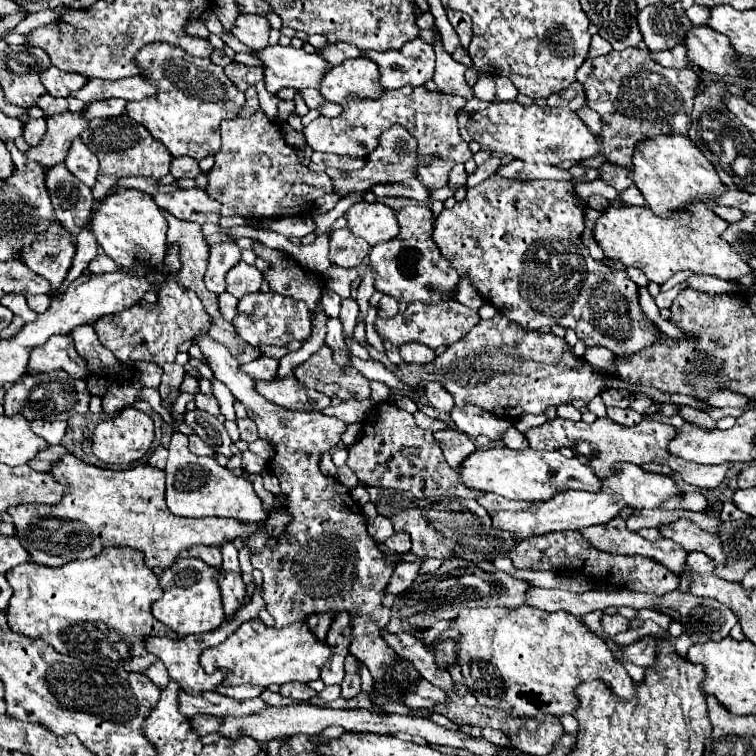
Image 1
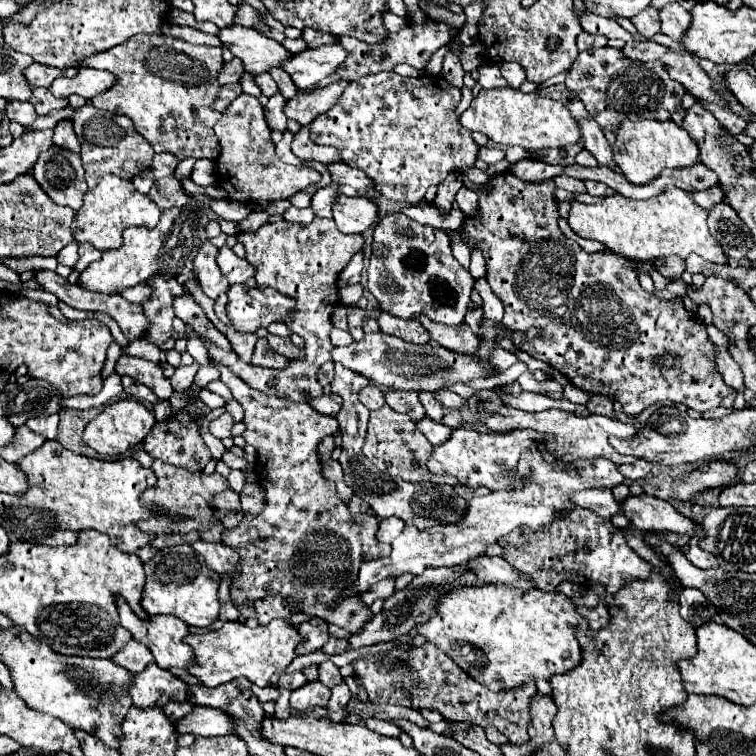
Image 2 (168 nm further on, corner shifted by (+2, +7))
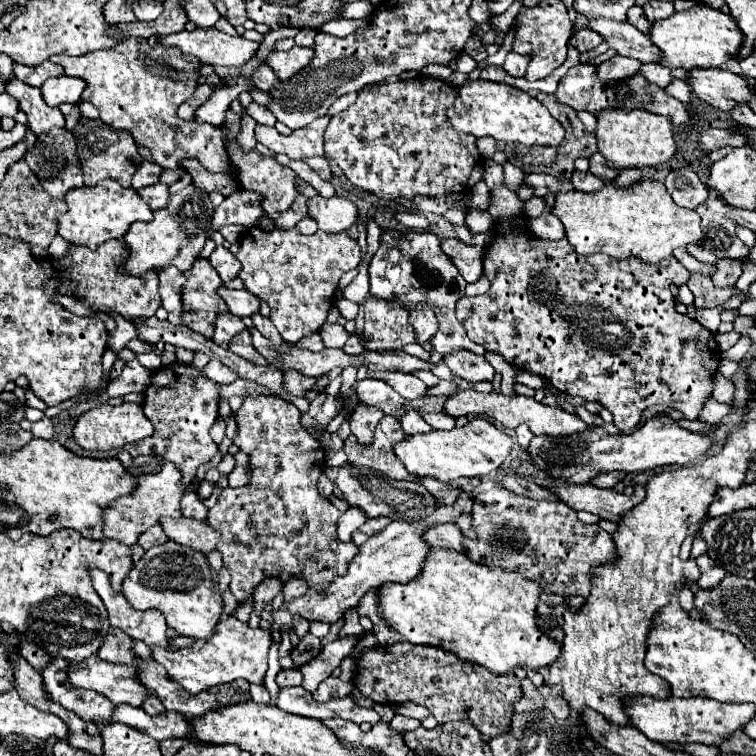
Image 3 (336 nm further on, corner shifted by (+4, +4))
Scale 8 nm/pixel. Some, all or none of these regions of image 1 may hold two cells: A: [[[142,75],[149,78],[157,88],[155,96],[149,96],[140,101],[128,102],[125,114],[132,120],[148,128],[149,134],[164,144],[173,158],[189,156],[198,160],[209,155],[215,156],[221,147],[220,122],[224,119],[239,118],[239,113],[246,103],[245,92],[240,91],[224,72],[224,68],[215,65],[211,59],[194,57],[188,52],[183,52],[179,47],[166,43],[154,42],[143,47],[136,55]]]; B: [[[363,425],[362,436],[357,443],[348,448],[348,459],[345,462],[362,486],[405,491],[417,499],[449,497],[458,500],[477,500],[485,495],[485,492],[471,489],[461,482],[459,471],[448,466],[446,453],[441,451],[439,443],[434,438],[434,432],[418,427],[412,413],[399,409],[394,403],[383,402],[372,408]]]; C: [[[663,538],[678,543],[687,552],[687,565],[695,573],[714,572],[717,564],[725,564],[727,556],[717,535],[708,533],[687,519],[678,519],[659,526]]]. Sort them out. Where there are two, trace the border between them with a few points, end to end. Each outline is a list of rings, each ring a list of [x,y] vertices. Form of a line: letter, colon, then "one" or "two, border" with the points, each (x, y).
A: one
B: one
C: two, border (687, 552), (700, 550), (716, 564)

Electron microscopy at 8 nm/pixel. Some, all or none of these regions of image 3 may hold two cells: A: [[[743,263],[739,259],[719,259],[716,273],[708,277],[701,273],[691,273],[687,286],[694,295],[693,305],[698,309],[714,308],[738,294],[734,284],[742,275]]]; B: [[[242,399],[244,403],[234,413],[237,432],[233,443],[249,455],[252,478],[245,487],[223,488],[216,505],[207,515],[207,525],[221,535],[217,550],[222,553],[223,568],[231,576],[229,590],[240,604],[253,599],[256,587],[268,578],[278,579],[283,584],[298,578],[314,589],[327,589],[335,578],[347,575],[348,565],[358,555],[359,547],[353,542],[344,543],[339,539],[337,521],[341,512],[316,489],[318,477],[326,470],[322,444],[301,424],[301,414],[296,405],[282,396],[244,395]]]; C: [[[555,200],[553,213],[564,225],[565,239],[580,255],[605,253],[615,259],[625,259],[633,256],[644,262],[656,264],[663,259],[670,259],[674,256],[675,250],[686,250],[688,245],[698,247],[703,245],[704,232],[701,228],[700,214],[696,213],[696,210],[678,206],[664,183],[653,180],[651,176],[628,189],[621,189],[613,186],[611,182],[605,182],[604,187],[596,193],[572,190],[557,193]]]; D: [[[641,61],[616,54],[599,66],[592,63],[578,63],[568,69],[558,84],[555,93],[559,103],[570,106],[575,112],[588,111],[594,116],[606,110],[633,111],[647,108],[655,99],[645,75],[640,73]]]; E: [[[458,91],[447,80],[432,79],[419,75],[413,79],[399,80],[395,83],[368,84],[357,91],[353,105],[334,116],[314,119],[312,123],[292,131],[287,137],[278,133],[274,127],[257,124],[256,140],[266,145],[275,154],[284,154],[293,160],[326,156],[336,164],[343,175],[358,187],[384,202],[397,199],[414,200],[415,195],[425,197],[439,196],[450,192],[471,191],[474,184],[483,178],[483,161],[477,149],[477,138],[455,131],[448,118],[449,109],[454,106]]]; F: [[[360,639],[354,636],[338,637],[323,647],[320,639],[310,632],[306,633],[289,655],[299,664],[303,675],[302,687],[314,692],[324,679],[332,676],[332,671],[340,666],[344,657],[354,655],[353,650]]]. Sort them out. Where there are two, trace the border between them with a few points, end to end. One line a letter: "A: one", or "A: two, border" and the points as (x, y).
A: two, border (711, 277), (711, 280), (718, 287), (734, 288)
B: one
C: one
D: two, border (599, 66), (598, 76), (604, 82), (615, 81), (638, 72)
E: two, border (331, 116), (322, 135), (325, 155)
F: two, border (323, 648), (314, 657), (299, 666)

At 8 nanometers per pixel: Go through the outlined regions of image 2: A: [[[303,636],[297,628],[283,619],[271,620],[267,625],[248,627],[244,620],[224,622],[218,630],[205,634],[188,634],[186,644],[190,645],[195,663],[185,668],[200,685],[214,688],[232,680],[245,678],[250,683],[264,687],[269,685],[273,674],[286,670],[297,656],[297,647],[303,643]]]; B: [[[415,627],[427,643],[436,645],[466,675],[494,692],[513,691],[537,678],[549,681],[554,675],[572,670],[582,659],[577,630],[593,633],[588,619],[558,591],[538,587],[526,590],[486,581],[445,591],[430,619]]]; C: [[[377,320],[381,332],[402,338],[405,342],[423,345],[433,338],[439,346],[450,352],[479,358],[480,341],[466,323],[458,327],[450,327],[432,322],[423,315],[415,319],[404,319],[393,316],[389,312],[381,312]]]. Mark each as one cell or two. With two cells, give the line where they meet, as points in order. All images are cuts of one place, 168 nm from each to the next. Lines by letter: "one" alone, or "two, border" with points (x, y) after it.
A: one
B: one
C: two, border (414, 319), (424, 328), (431, 337)

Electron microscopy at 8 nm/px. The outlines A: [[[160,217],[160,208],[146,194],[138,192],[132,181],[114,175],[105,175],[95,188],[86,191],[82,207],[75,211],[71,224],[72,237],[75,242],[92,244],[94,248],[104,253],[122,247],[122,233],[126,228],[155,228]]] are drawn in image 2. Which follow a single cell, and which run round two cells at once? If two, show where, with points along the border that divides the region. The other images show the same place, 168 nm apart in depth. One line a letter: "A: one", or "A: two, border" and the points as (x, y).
A: one

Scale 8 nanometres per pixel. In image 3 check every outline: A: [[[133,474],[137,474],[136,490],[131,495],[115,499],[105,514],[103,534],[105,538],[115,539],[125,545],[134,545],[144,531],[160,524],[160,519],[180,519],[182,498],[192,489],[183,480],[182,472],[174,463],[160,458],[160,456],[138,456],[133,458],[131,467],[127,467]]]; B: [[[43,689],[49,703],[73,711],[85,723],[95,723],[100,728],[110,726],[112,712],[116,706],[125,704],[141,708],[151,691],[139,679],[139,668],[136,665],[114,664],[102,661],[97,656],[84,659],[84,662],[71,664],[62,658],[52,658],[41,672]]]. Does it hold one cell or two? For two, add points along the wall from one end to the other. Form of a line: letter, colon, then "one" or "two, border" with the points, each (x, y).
A: one
B: two, border (72, 664), (67, 673), (67, 678), (75, 686), (100, 692), (117, 705)

